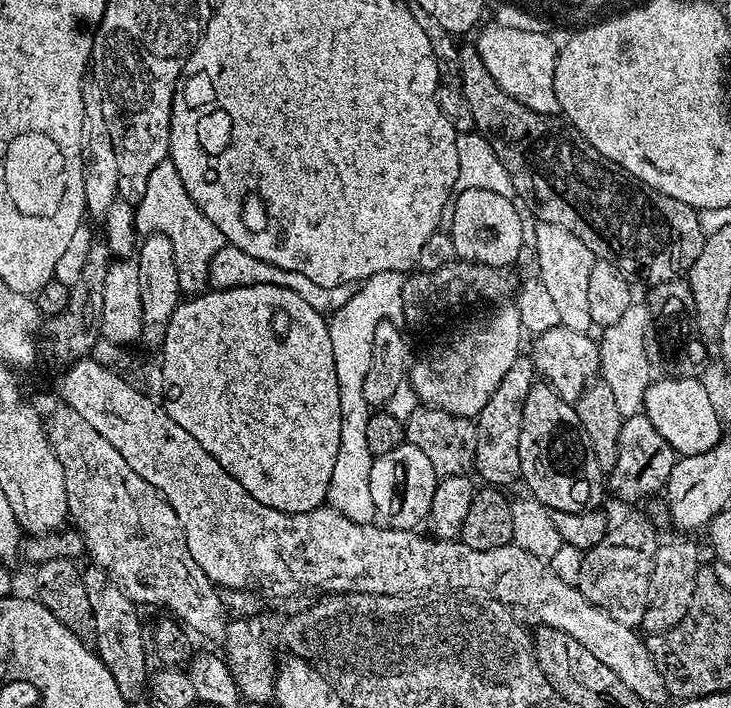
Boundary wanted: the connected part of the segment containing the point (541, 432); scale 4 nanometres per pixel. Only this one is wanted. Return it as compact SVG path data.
M543 382L533 383L530 394L526 394L526 406L522 406L522 422L518 434L518 458L520 459L520 480L525 484L532 499L542 502L552 512L594 511L601 507L606 497L606 474L594 458L590 438L578 422L578 414L573 405L567 404L550 385Z

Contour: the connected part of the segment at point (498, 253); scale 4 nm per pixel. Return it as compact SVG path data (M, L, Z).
M459 190L455 193L454 199L450 204L450 220L452 216L452 228L450 227L450 235L454 242L454 250L457 257L461 260L469 260L471 264L484 264L487 268L499 268L501 270L507 269L507 264L512 264L520 256L520 251L524 248L524 220L520 217L520 212L516 209L517 201L510 196L503 196L502 194L494 194L491 190Z

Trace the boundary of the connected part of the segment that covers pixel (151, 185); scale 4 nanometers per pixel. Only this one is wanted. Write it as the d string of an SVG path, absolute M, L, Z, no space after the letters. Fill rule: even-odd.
M172 159L158 162L150 174L150 182L146 182L146 194L142 194L140 203L135 205L137 233L160 232L170 238L174 250L174 262L178 266L178 282L184 294L199 294L205 291L208 282L210 262L218 250L226 246L222 230L198 210L198 206L186 194L186 186L182 186L182 177L174 166Z

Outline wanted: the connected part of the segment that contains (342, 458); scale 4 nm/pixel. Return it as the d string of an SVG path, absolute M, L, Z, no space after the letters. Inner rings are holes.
M399 272L374 274L370 278L359 281L356 293L347 297L341 303L338 311L331 313L328 320L330 346L334 346L334 370L338 374L338 394L342 406L342 442L338 446L338 458L334 461L334 478L330 478L327 503L346 518L350 518L359 524L371 524L377 519L374 498L370 494L370 466L374 457L369 445L364 441L370 409L366 398L362 395L362 382L366 382L366 370L370 370L374 330L378 330L378 324L387 320L393 322L404 320L404 303L402 302L404 281L405 277Z

